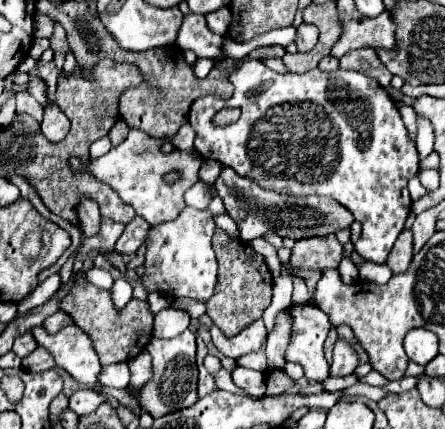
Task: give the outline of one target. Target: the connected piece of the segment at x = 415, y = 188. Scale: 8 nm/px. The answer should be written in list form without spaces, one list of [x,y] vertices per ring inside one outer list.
[[[419,172],[412,177],[408,183],[408,190],[411,196],[412,201],[418,200],[419,198],[428,194],[428,190],[426,190],[420,183],[418,178]]]

